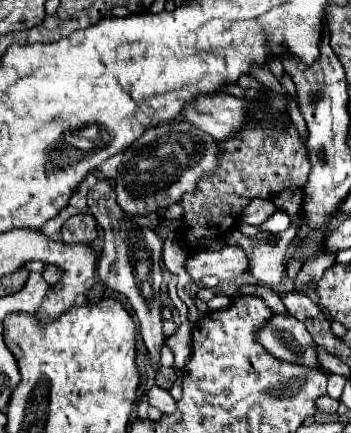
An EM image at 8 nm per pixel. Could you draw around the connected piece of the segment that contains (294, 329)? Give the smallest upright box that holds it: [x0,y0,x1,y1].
[258,314,320,368]

